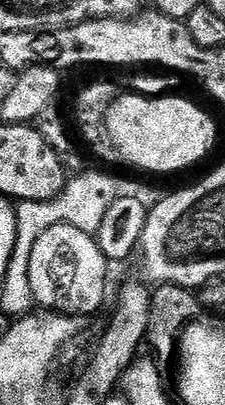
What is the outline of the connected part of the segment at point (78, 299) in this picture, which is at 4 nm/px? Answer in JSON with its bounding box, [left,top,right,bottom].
[28,223,109,318]

